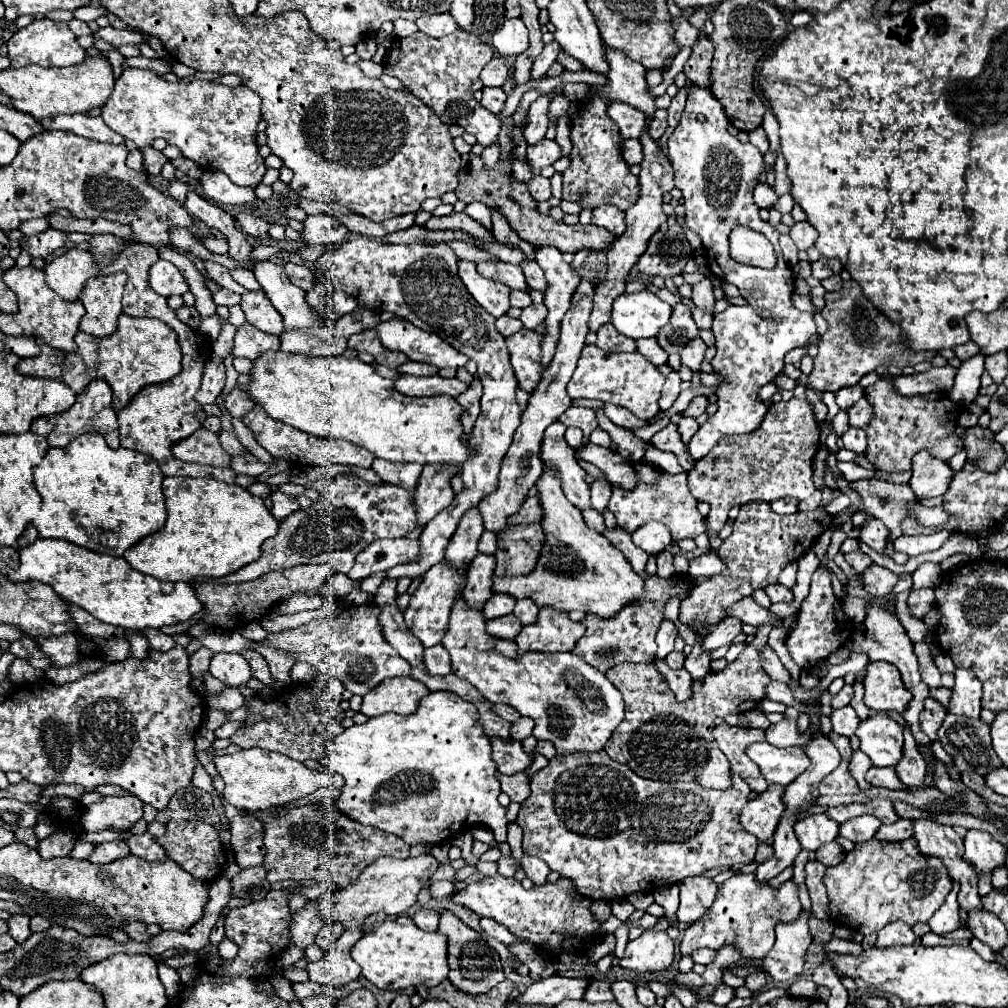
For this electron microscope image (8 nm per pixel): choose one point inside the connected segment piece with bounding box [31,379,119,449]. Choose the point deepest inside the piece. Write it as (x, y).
(93, 411)

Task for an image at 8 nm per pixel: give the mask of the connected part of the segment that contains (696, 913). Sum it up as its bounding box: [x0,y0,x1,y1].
[677,877,717,923]

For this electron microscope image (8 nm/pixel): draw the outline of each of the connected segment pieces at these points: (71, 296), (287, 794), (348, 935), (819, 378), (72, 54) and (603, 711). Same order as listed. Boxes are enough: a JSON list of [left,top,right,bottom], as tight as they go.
[[45,249,99,301],[213,749,331,811],[305,929,363,987],[809,281,937,393],[9,19,87,67],[443,593,623,753]]

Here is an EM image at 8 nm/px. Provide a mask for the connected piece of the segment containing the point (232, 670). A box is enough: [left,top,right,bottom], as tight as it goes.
[209,653,253,685]

